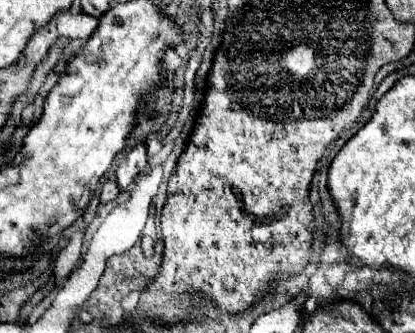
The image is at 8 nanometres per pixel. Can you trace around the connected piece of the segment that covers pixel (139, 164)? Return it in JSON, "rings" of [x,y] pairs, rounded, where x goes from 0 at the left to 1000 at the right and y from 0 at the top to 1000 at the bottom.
{"rings":[[[330,426],[325,444],[292,480],[287,505],[277,511],[282,553],[292,559],[292,571],[301,571],[325,541],[325,529],[340,511],[354,511],[354,450],[349,450],[349,426]]]}

